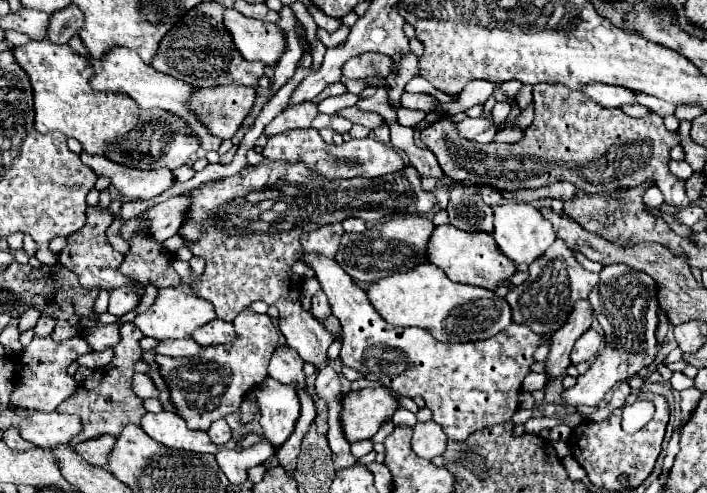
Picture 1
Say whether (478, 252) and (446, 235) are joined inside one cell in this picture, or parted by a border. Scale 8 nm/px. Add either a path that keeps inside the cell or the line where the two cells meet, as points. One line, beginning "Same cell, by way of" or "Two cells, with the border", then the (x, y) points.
Same cell, by way of (463, 240)

